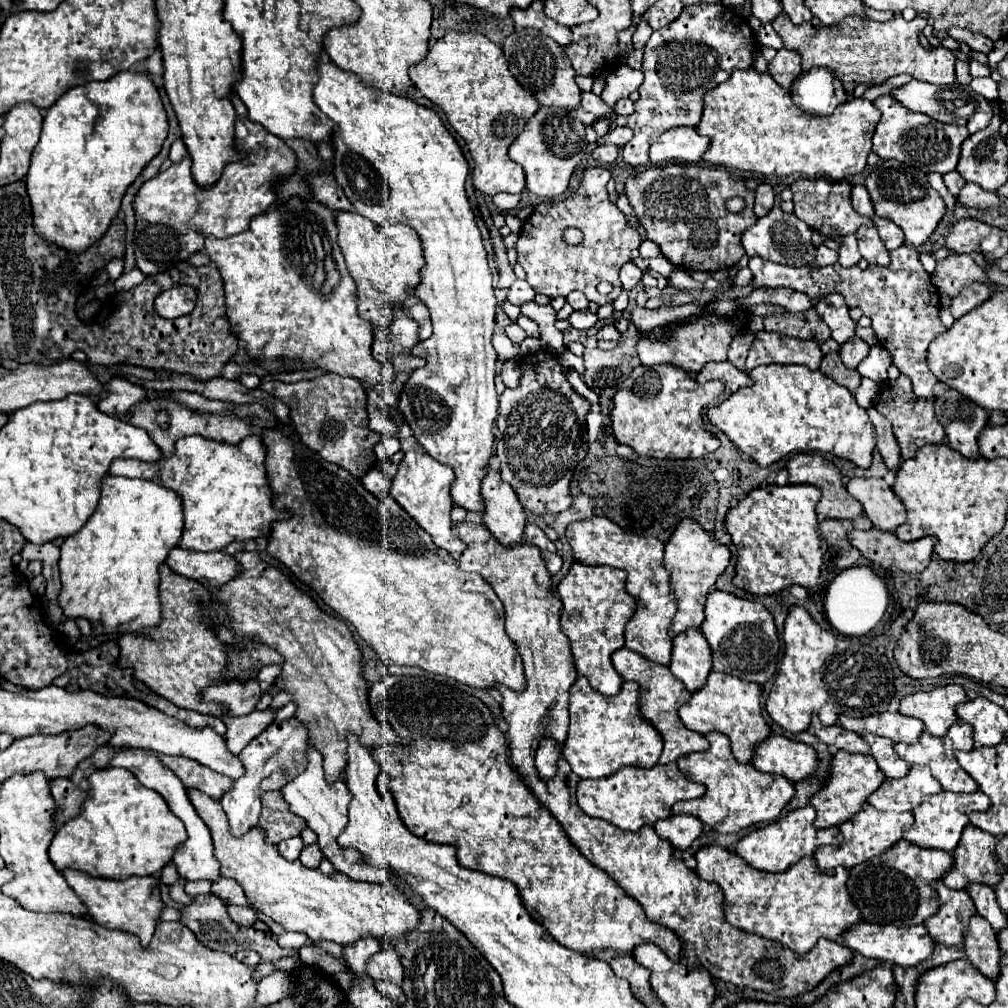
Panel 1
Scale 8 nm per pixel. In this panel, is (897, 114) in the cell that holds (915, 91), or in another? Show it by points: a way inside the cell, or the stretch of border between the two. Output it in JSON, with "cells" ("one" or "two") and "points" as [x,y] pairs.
{"cells":"two","points":[[891,95],[908,110],[926,114],[931,119],[938,120],[939,123],[957,124],[966,127],[971,135]]}

